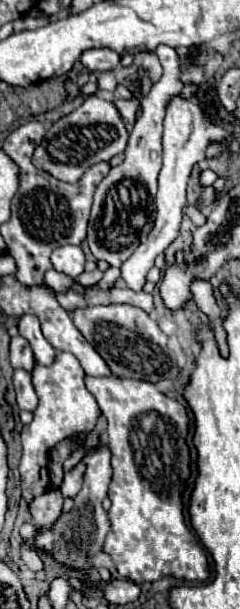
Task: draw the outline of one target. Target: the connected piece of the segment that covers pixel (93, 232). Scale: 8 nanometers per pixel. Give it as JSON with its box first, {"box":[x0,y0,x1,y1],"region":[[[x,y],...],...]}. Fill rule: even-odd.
{"box":[87,45,183,267],"region":[[[169,45],[157,47],[155,53],[163,65],[163,77],[151,87],[151,91],[145,97],[141,97],[141,119],[135,123],[135,129],[131,131],[125,149],[125,161],[113,167],[109,175],[99,183],[95,191],[89,227],[87,227],[87,243],[93,257],[103,259],[113,267],[121,267],[153,229],[157,171],[161,169],[163,119],[169,101],[183,89],[183,79],[181,79],[183,61],[179,53]]]}

